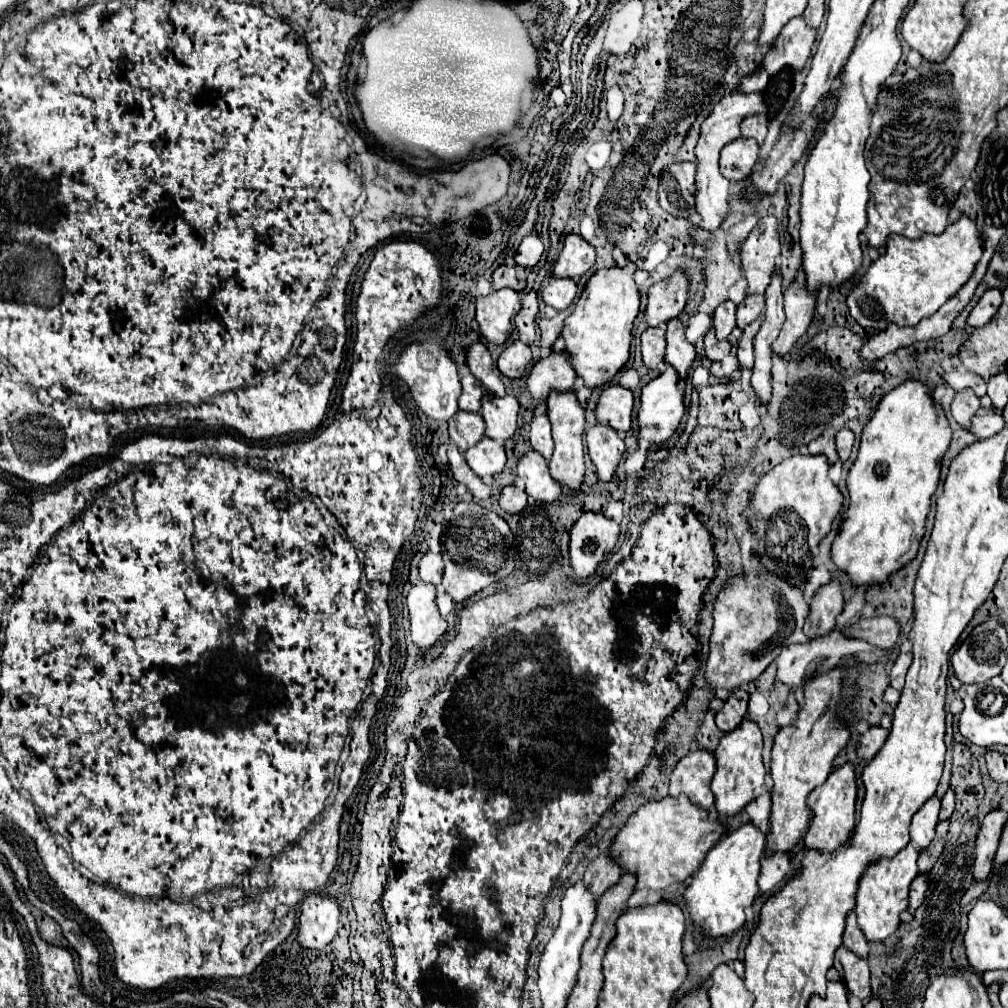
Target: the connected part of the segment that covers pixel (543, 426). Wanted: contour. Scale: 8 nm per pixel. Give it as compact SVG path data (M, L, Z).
M536 415L532 419L532 425L530 425L530 443L532 443L534 451L538 451L544 459L552 457L554 443L552 443L552 435L550 435L550 421L548 421L546 415Z

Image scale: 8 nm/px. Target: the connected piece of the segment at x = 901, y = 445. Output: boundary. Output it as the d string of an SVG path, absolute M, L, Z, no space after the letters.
M904 381L878 403L874 417L864 427L860 451L848 471L850 505L842 515L842 525L832 541L830 557L836 567L848 575L854 587L882 585L888 577L906 567L918 553L924 537L924 523L930 511L930 499L940 481L940 459L950 445L950 425L940 405L936 405L920 381Z

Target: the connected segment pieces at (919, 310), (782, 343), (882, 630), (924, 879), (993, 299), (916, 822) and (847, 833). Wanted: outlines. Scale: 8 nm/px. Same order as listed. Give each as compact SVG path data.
M966 215L950 223L940 235L924 235L916 241L904 235L890 235L888 251L882 253L860 277L856 287L850 289L846 297L848 311L864 329L884 329L888 323L900 327L916 325L956 295L974 273L980 257L982 239L978 237L976 223Z
M794 279L784 291L784 315L786 321L774 341L774 355L788 355L796 341L806 333L816 309L816 295L806 289L806 283Z
M872 617L872 619L860 619L856 625L852 625L846 635L854 639L864 639L872 643L878 649L892 651L898 643L900 625L892 617Z
M918 873L916 879L912 881L912 885L910 885L910 911L912 913L922 905L926 889L928 889L928 883L930 883L930 875L928 873Z
M986 289L984 295L980 297L980 301L970 311L970 315L966 319L966 325L968 327L984 327L996 315L1000 303L1002 303L1000 289Z
M934 795L912 817L910 839L912 839L912 843L916 843L918 851L924 851L930 845L930 841L934 839L934 829L936 829L936 823L938 823L938 813L940 813L940 799Z
M844 763L840 769L832 771L824 785L816 787L808 795L808 809L812 811L812 821L804 837L806 849L816 849L820 853L832 853L844 843L852 839L852 831L856 827L854 811L856 811L856 779L854 779L854 767L850 763Z

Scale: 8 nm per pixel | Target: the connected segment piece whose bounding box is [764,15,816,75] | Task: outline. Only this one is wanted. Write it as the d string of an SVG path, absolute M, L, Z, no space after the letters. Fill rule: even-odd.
M802 15L790 19L790 23L784 27L784 31L780 31L780 37L768 51L764 59L764 69L770 75L776 75L784 67L800 71L812 53L814 39L816 39L816 29L808 27Z

